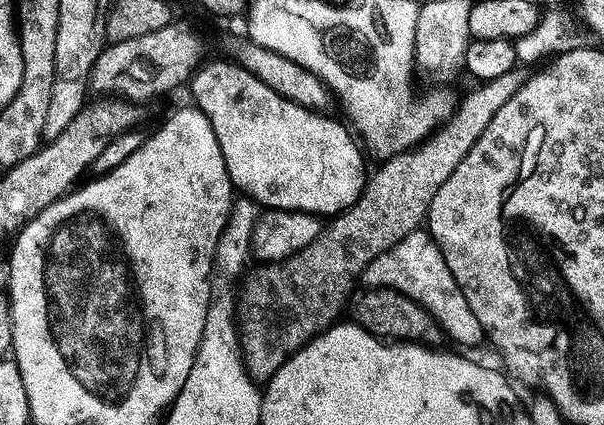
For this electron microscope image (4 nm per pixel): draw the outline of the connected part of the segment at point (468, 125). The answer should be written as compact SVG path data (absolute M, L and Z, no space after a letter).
M517 69L506 73L506 77L498 77L498 81L477 86L477 91L468 96L461 107L459 104L455 108L452 118L435 133L427 136L423 143L413 147L411 151L401 151L382 162L384 164L377 169L376 176L373 179L371 176L365 182L360 200L344 214L335 216L331 220L332 227L331 223L325 226L314 245L302 249L302 253L290 257L285 263L261 266L261 271L253 270L247 276L243 284L244 295L242 291L238 299L238 326L240 345L244 349L244 364L248 366L248 373L257 384L267 385L276 376L278 369L286 365L286 361L290 361L302 348L341 322L343 315L340 314L343 311L345 314L357 290L356 282L359 284L363 280L367 269L378 257L382 257L388 250L406 240L406 237L425 226L430 205L438 189L442 189L442 185L446 185L446 181L454 177L454 169L462 165L462 161L468 156L470 149L474 149L490 121L494 121L500 110L528 84L529 78L529 72Z

